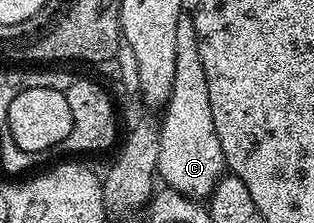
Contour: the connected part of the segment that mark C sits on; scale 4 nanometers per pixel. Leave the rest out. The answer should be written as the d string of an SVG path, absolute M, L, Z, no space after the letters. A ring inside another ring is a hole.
M191 18L178 20L178 37L174 39L174 88L168 105L163 107L160 123L160 151L156 165L164 186L177 190L185 198L204 200L225 177L226 167L218 132L214 132L214 116L210 112L210 88L206 88L206 72L198 52L198 38Z

